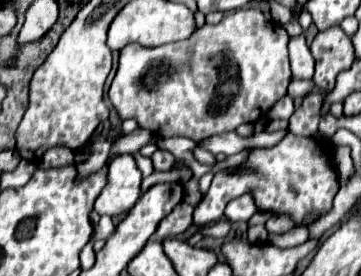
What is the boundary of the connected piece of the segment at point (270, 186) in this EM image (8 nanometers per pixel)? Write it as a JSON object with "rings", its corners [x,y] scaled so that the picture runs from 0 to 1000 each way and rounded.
{"rings":[[[792,486],[753,536],[704,536],[687,580],[670,594],[676,630],[598,630],[571,717],[537,761],[537,812],[571,819],[593,812],[615,790],[620,754],[654,710],[698,688],[715,761],[737,768],[798,768],[820,790],[825,819],[848,790],[853,768],[903,775],[920,754],[920,717],[936,696],[936,645],[920,601],[920,543],[886,529],[870,500],[837,500],[814,486]]]}

